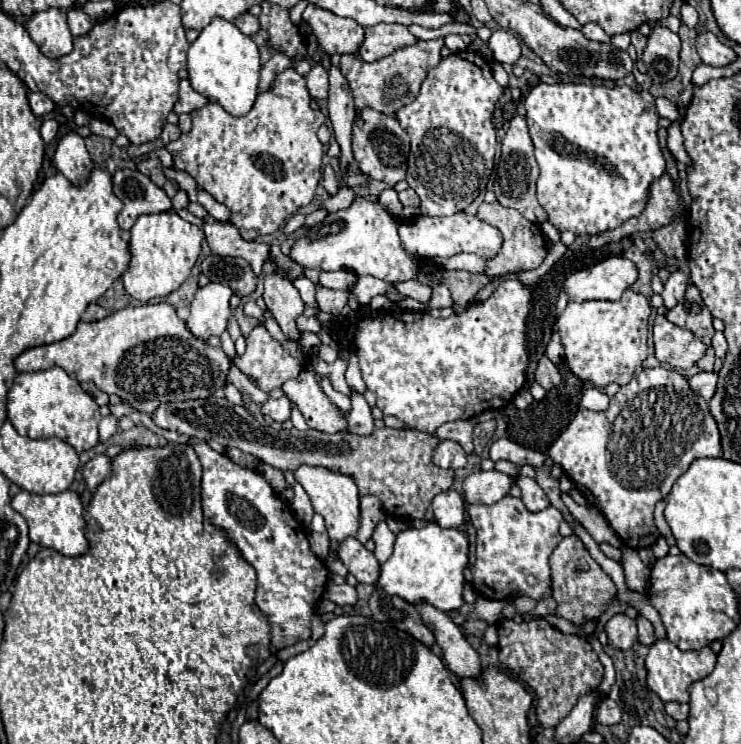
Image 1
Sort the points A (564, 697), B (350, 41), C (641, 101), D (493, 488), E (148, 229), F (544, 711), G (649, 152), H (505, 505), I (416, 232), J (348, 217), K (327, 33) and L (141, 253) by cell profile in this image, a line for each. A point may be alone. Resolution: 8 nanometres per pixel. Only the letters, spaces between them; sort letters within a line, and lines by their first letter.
A F
B K
C G
D
E L
H
I
J

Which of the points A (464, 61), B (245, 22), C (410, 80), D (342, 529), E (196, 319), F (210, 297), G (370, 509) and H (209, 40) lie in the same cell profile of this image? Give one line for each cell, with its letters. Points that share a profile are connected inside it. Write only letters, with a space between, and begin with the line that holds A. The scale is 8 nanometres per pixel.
A
B
C
D
E F
G
H

